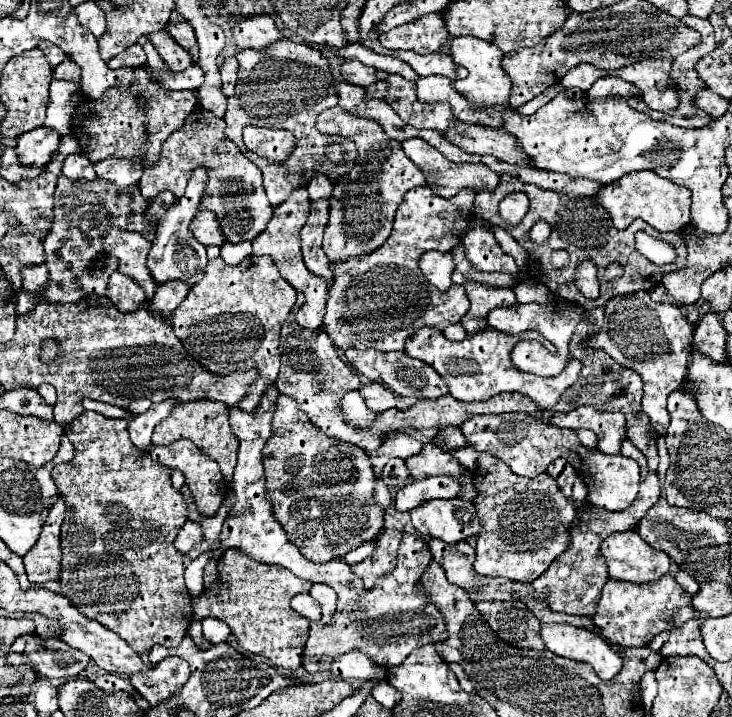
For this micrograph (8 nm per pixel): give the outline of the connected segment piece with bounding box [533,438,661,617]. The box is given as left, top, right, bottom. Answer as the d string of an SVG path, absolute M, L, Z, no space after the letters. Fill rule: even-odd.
M627 438L623 440L621 445L621 454L635 459L640 467L641 487L639 487L639 495L629 509L619 511L619 513L611 513L611 511L605 511L601 507L593 507L591 503L577 509L575 521L571 525L571 545L569 545L569 549L565 553L561 553L561 557L557 557L557 561L553 561L553 565L549 565L549 569L533 581L537 597L541 597L541 595L545 595L545 599L549 597L549 607L553 611L593 617L593 613L597 609L599 595L601 595L601 587L609 579L609 573L605 569L605 559L599 555L601 541L609 533L633 529L637 525L637 521L647 513L647 509L659 499L661 489L659 489L657 473L649 471L644 455Z

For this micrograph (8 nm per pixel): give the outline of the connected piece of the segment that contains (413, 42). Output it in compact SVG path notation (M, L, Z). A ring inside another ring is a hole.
M429 13L417 21L379 35L381 45L387 49L411 49L421 55L441 49L449 39L451 35L441 13Z

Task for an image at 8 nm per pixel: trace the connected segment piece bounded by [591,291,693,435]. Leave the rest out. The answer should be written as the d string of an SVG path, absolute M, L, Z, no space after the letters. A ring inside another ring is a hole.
M637 291L631 295L615 295L605 305L605 321L601 331L591 339L591 345L597 349L607 351L619 365L633 369L643 379L643 401L641 407L651 419L651 425L657 429L657 433L665 433L669 425L669 413L667 413L667 397L673 389L679 389L685 377L685 369L689 363L689 349L691 349L691 333L693 325L683 317L677 305L673 303L655 303L651 301L647 291Z

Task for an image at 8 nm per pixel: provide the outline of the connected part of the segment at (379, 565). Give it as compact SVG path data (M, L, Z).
M385 529L383 531L383 545L375 549L371 557L367 557L361 563L351 565L351 571L357 573L357 577L365 583L365 587L373 587L379 577L393 571L397 565L397 549L401 543L403 531L397 529Z

